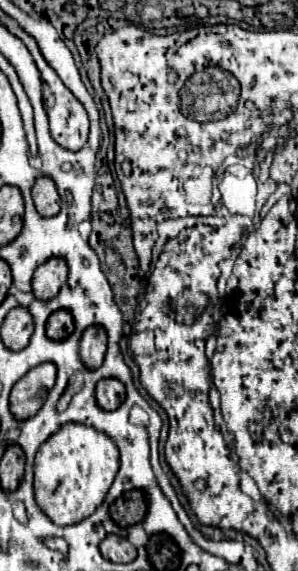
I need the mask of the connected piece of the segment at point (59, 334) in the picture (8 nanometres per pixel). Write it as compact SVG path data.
M58 310L48 318L46 324L46 336L52 340L64 340L74 332L74 320L70 316L70 312L66 310Z

